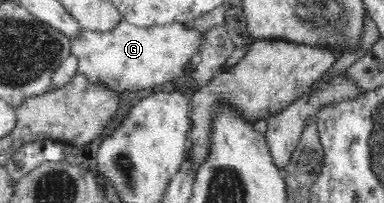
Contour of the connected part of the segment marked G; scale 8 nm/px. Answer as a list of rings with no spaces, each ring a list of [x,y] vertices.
[[[123,19],[114,29],[112,29],[112,31],[99,32],[98,30],[83,30],[83,34],[80,35],[79,38],[70,38],[70,43],[72,44],[71,53],[78,56],[78,72],[88,76],[91,80],[103,83],[111,90],[122,93],[123,91],[142,91],[143,89],[150,90],[158,85],[164,85],[164,83],[170,83],[171,81],[176,81],[176,79],[182,79],[184,75],[189,73],[188,68],[191,63],[196,63],[200,56],[202,45],[204,45],[204,33],[202,33],[202,31],[198,31],[198,29],[194,28],[192,24],[176,23],[143,28],[142,26],[134,25]]]

